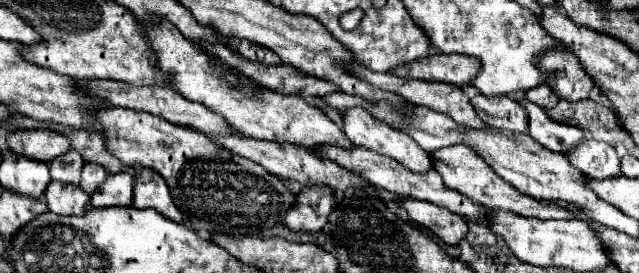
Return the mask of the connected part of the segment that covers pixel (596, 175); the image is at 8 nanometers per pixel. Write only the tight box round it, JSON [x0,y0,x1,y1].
[568,139,622,179]

